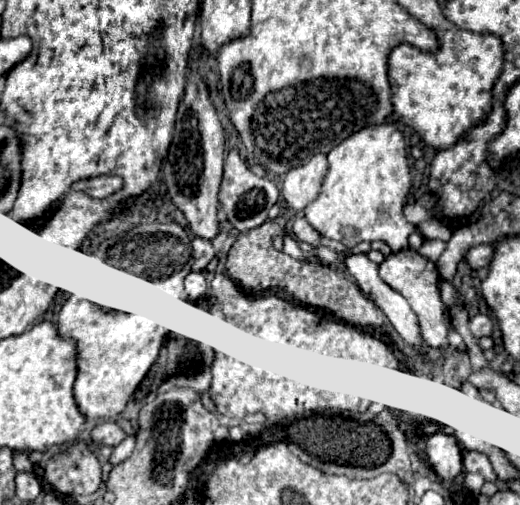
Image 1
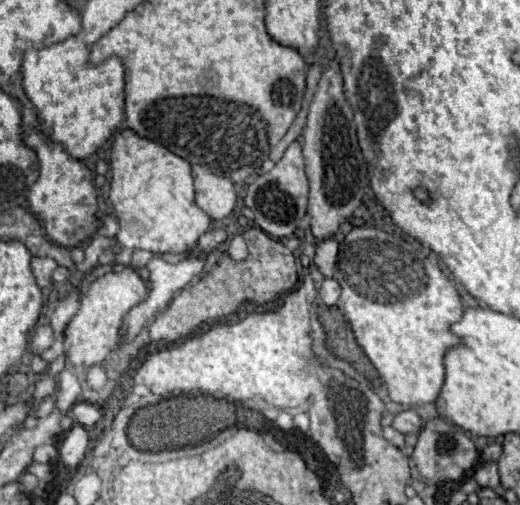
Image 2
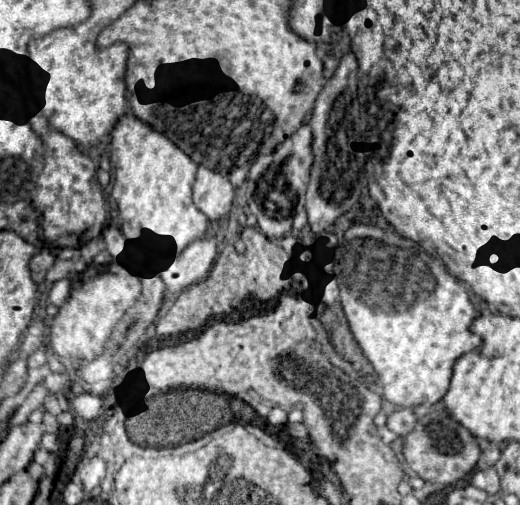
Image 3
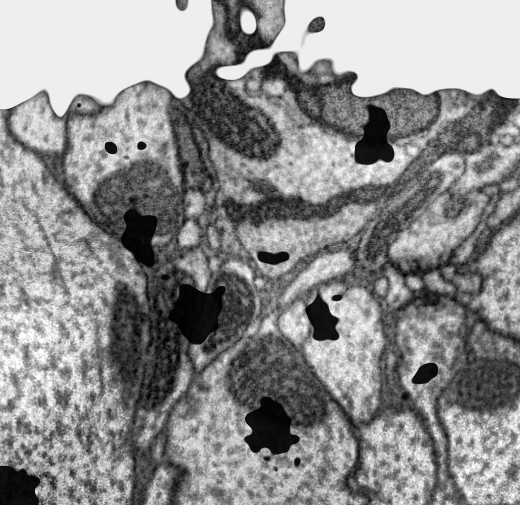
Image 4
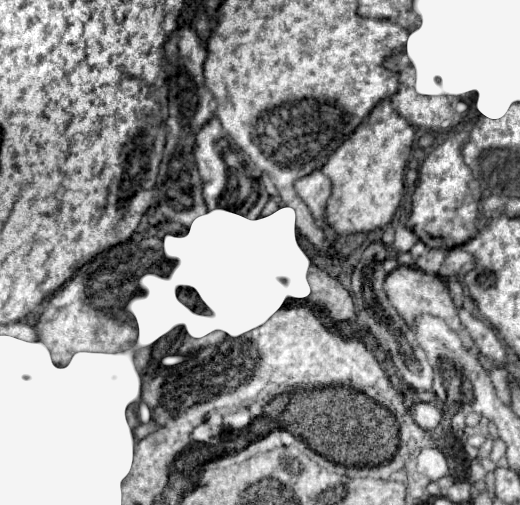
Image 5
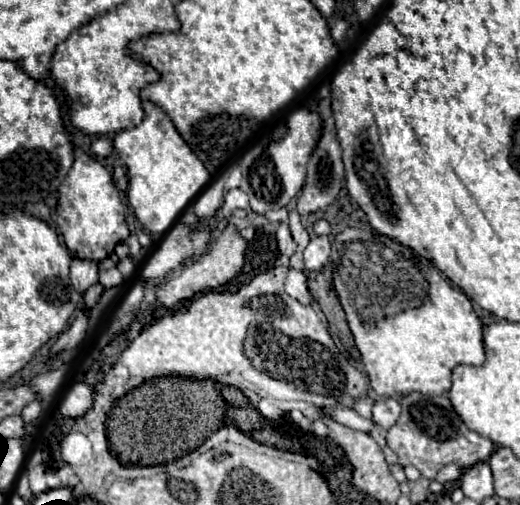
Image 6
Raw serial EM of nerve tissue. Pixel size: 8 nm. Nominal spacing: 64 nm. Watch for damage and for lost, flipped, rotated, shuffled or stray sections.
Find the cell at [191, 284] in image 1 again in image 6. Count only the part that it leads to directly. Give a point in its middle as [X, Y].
[317, 253]

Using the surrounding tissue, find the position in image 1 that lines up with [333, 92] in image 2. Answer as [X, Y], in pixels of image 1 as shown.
[192, 85]

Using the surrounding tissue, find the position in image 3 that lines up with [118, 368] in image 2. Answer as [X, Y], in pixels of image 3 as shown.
[117, 365]

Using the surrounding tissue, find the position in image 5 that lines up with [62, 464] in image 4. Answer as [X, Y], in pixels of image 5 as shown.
[104, 12]

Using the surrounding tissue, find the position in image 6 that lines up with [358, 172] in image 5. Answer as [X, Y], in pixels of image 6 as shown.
[172, 180]

